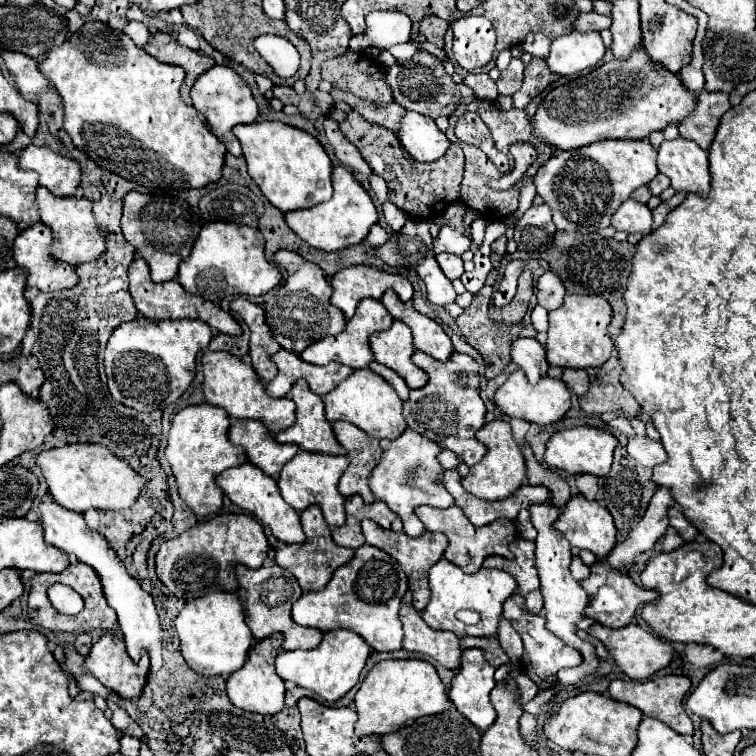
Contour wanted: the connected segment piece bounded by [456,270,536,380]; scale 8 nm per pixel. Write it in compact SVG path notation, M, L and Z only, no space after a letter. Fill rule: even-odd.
M496 270L488 274L484 288L482 288L478 294L474 294L472 306L466 308L466 310L456 318L456 326L460 328L460 332L462 332L462 336L466 338L466 342L482 354L482 358L484 358L484 362L486 362L486 378L488 378L488 380L490 380L490 378L496 378L496 376L506 368L506 364L510 362L510 344L512 344L516 338L536 336L536 330L534 330L534 326L532 326L530 322L520 322L520 324L516 324L516 326L506 326L506 324L496 324L496 322L490 320L490 316L488 316L488 304L490 304L490 296L492 296L492 286L494 286L494 282L496 282Z

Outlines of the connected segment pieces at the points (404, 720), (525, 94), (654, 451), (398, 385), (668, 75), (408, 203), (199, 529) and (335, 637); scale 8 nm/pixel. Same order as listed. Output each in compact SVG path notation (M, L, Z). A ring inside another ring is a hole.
M382 660L374 664L374 668L364 678L360 690L356 692L354 704L358 712L358 736L384 736L410 726L422 716L440 714L450 708L446 688L436 668L426 660Z
M532 58L532 62L526 64L526 68L524 68L524 84L522 84L522 88L512 96L514 108L524 108L536 94L540 94L554 80L558 80L558 76L548 70L546 60Z
M630 436L626 450L636 462L640 462L644 466L656 466L666 460L666 452L664 452L662 444L656 440L650 440L646 436Z
M372 362L370 364L370 370L374 370L374 372L378 372L378 374L382 374L394 388L396 388L396 392L398 392L398 396L406 402L406 400L410 400L410 388L408 388L408 384L394 372L394 370L390 370L390 368L386 368L386 366L382 366L382 364L378 364L378 362Z
M642 48L630 56L630 60L620 62L620 60L610 60L604 66L592 70L588 78L576 78L564 86L556 86L550 90L550 94L540 102L534 118L532 118L532 134L546 144L558 148L558 150L576 150L582 146L588 146L598 140L640 140L648 138L650 132L666 128L666 124L674 122L678 124L682 116L688 116L694 110L694 94L690 94L680 78L666 68L654 64Z
M350 112L346 120L340 122L340 132L346 140L350 140L362 158L368 162L374 174L382 176L388 184L388 196L394 206L410 214L412 218L424 218L432 220L438 218L452 202L460 198L460 182L464 172L464 154L458 144L452 144L448 152L430 164L422 164L416 160L410 160L402 154L402 146L396 138L396 134L384 126L366 122L358 112Z
M218 514L206 522L192 526L174 540L160 544L156 554L156 574L176 598L190 600L208 592L236 592L238 582L234 576L236 564L248 568L260 568L268 554L268 542L264 530L250 514Z
M330 630L314 650L280 650L276 656L276 674L284 682L294 682L320 694L328 702L336 702L358 682L360 672L370 654L370 646L352 630Z

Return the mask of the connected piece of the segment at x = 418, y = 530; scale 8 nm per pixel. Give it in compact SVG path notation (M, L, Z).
M406 428L402 436L396 440L380 440L380 446L384 450L380 464L370 474L370 488L372 494L386 502L404 522L404 532L408 536L420 536L424 532L424 524L416 518L414 508L420 504L428 504L434 508L448 508L454 504L454 498L442 488L440 478L444 468L438 464L436 454L442 450L438 442L418 434L412 428Z

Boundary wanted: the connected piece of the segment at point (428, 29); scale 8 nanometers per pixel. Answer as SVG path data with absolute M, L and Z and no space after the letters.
M426 16L420 22L420 32L426 36L428 42L436 44L438 48L444 48L444 34L448 30L448 22L438 16Z

